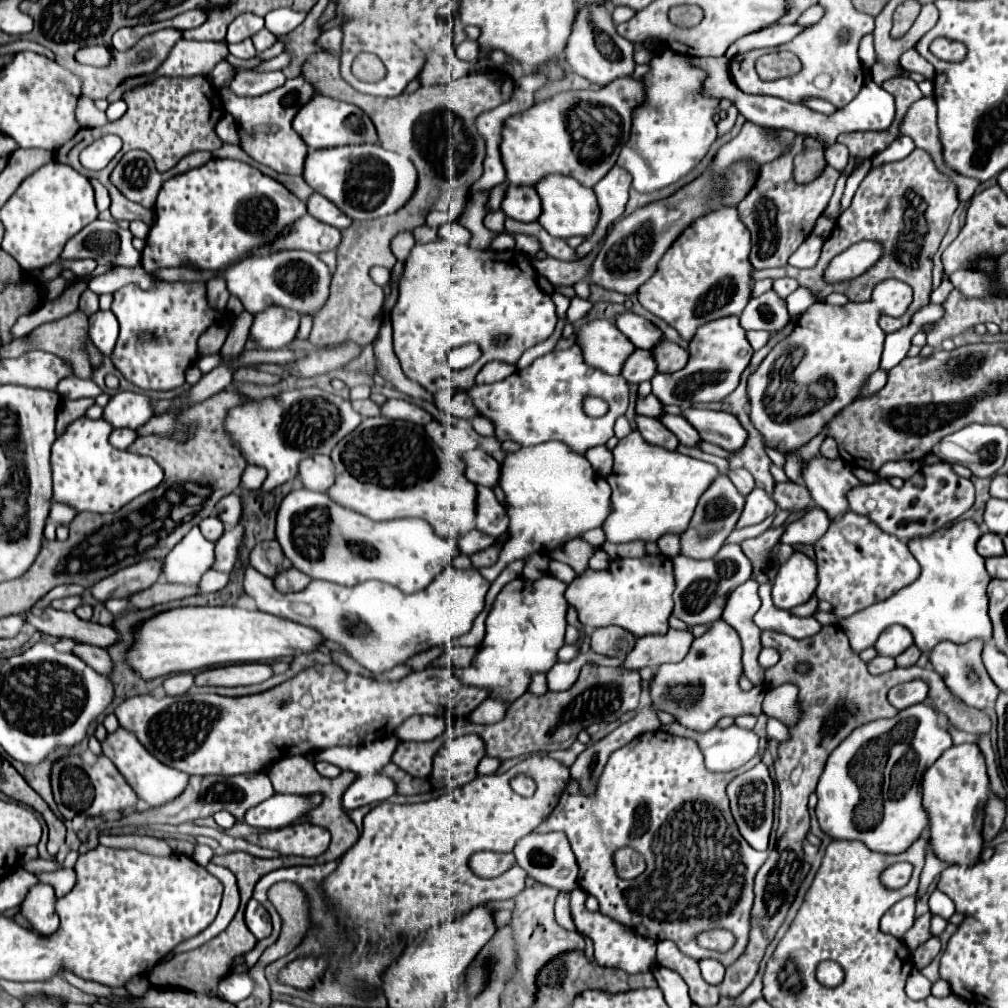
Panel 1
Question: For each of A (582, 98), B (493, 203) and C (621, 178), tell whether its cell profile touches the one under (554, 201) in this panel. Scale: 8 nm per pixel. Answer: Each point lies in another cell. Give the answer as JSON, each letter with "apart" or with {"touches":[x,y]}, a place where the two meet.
{"A":{"touches":[565,175]},"B":"apart","C":{"touches":[598,214]}}

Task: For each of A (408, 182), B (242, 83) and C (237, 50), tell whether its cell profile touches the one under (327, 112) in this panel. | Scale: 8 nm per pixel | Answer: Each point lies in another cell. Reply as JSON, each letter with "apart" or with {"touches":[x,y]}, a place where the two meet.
{"A":{"touches":[343,144]},"B":"apart","C":"apart"}

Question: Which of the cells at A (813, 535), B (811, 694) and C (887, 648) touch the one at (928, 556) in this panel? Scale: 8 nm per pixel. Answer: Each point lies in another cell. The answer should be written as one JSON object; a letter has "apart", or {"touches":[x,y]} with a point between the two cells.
{"A":"apart","B":{"touches":[847,638]},"C":{"touches":[890,626]}}

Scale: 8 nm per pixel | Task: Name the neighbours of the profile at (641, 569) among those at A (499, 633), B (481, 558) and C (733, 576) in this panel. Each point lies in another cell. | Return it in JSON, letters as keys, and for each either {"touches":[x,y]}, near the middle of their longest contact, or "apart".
{"A":{"touches":[565,595]},"B":"apart","C":{"touches":[675,586]}}

